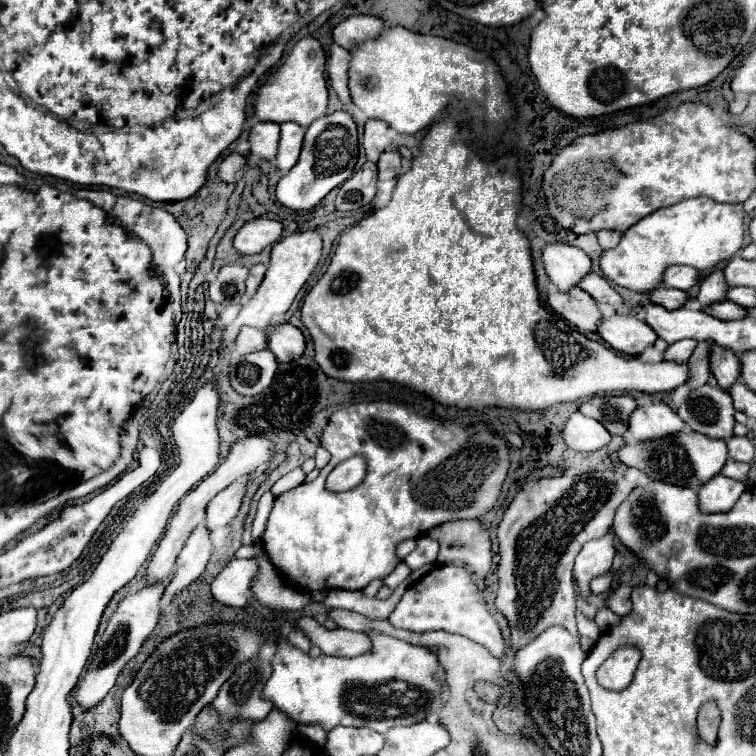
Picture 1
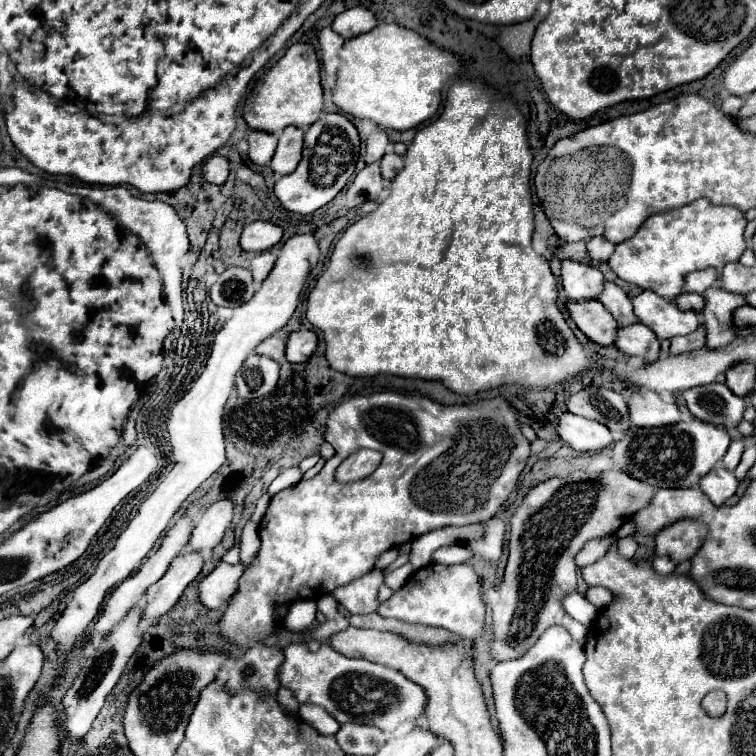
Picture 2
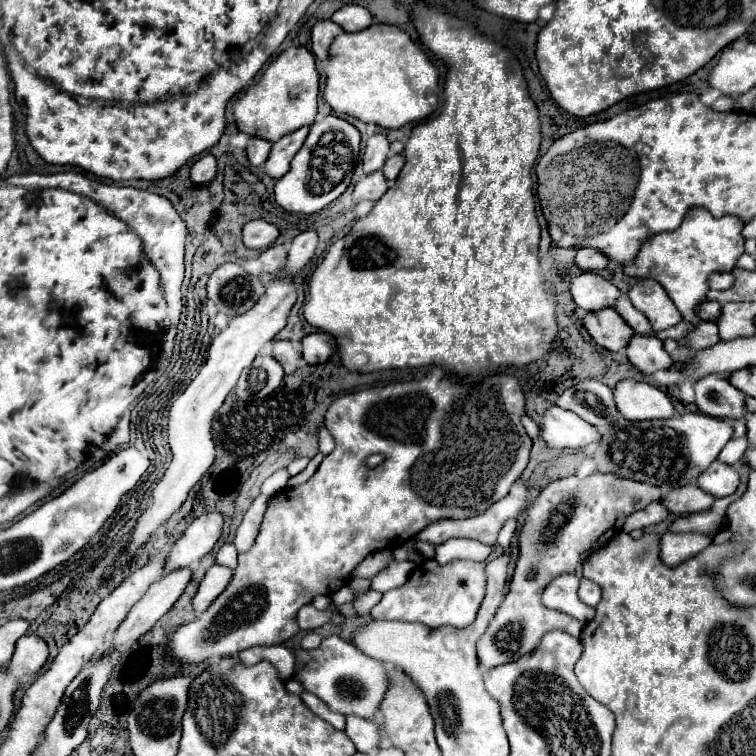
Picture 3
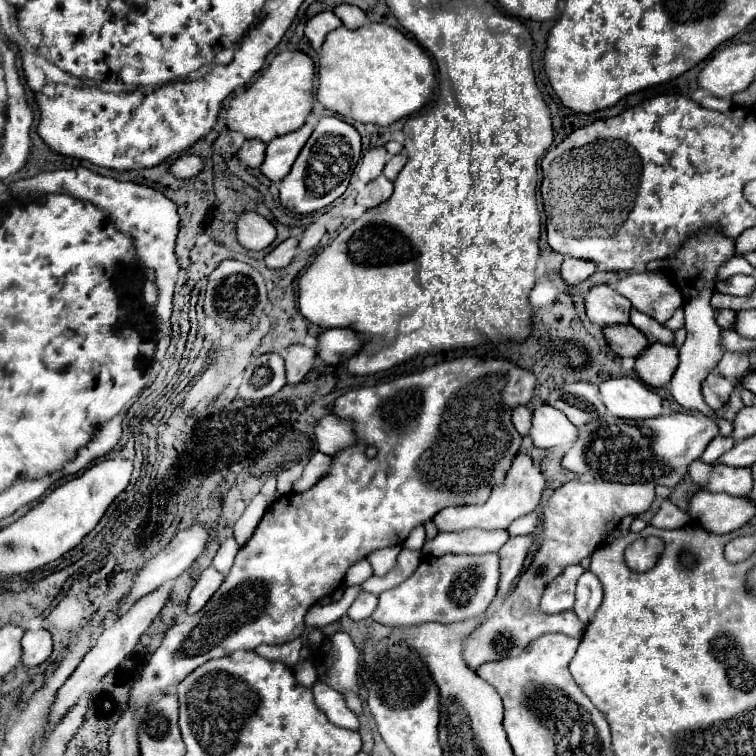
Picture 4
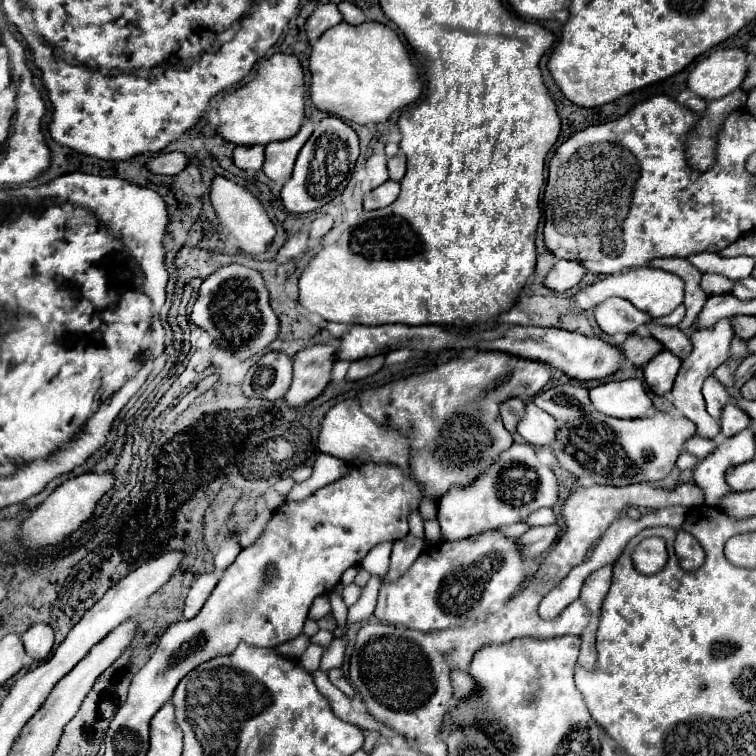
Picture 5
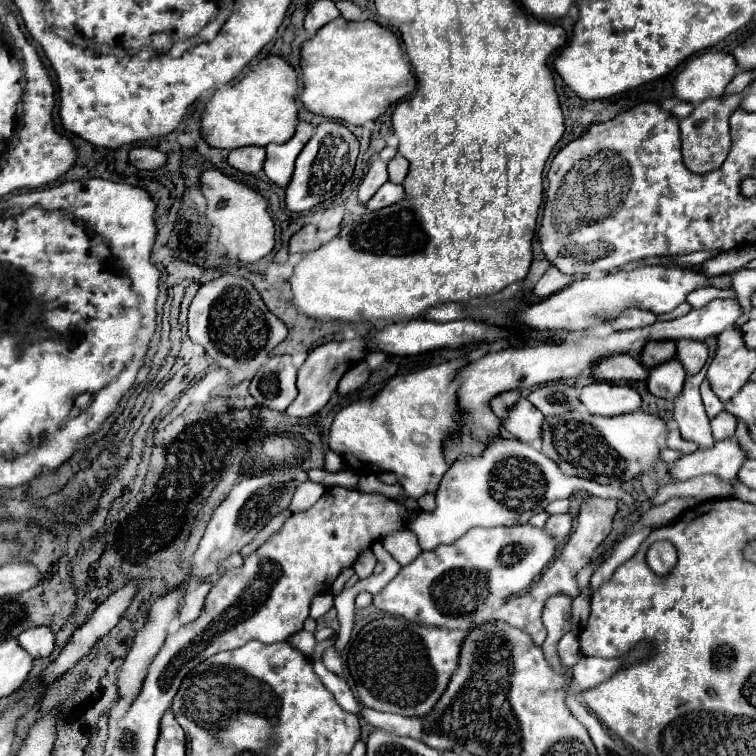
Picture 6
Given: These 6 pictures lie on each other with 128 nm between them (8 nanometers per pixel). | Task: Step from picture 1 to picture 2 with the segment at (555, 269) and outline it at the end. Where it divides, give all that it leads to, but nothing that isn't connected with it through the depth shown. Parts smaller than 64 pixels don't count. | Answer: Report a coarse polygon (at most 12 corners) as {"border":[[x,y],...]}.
{"border":[[562,260],[562,286],[572,302],[604,290],[594,266]]}

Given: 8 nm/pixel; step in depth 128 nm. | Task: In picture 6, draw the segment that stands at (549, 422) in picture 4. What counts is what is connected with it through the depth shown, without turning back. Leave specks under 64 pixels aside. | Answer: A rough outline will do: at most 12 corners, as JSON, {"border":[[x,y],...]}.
{"border":[[520,398],[500,422],[522,442],[540,440],[544,416]]}

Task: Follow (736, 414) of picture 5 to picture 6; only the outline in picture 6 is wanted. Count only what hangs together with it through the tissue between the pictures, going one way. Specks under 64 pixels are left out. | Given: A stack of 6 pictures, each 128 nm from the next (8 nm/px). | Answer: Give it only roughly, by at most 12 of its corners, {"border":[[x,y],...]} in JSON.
{"border":[[730,412],[712,418],[716,442],[732,438],[736,418]]}

